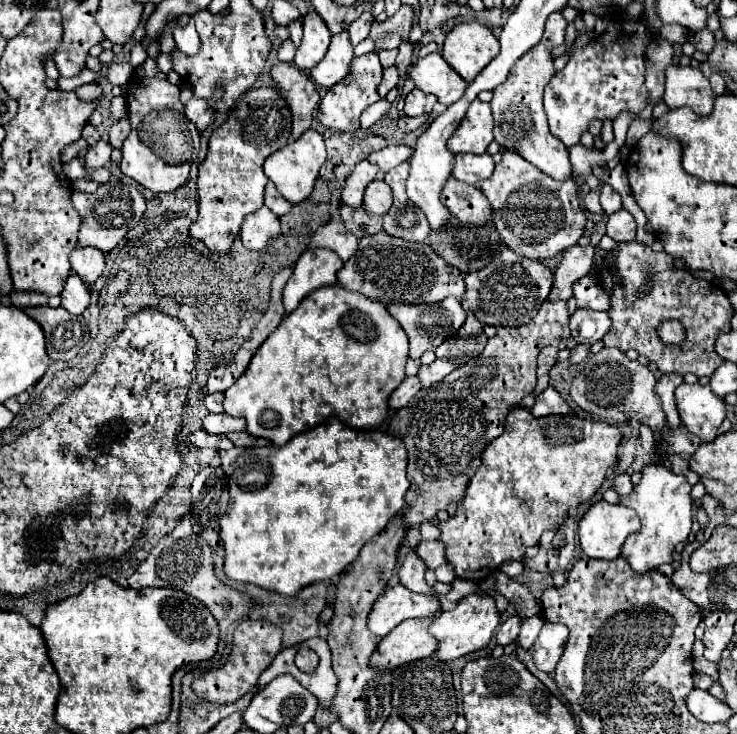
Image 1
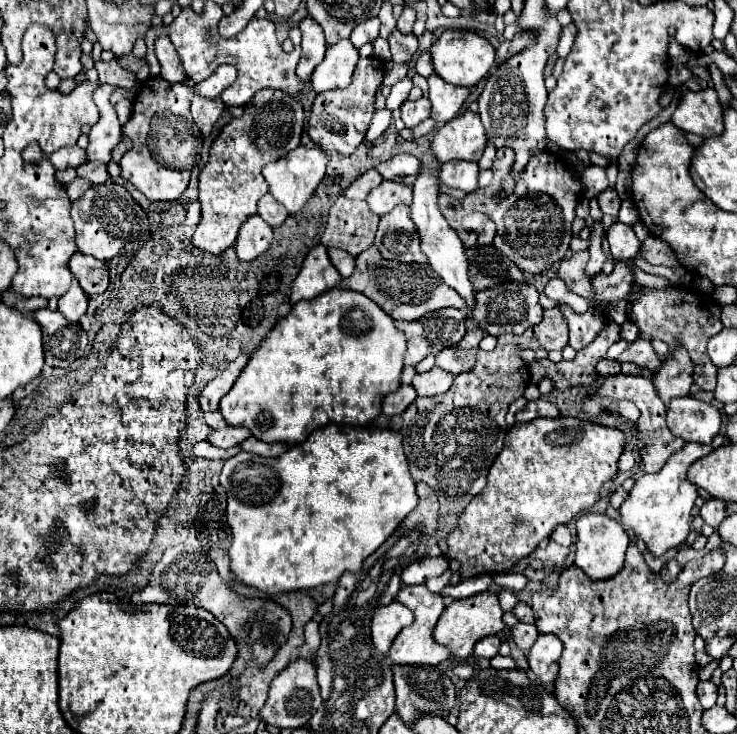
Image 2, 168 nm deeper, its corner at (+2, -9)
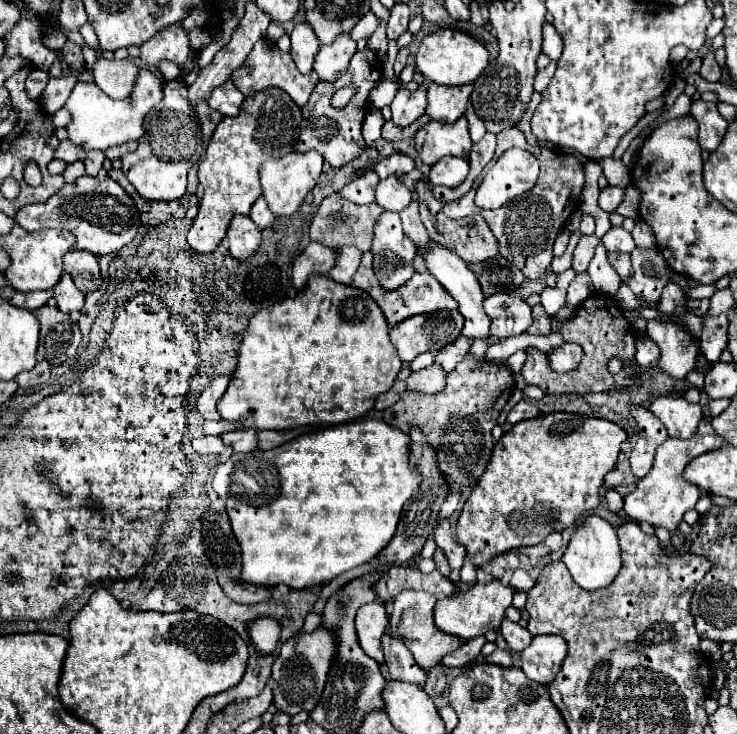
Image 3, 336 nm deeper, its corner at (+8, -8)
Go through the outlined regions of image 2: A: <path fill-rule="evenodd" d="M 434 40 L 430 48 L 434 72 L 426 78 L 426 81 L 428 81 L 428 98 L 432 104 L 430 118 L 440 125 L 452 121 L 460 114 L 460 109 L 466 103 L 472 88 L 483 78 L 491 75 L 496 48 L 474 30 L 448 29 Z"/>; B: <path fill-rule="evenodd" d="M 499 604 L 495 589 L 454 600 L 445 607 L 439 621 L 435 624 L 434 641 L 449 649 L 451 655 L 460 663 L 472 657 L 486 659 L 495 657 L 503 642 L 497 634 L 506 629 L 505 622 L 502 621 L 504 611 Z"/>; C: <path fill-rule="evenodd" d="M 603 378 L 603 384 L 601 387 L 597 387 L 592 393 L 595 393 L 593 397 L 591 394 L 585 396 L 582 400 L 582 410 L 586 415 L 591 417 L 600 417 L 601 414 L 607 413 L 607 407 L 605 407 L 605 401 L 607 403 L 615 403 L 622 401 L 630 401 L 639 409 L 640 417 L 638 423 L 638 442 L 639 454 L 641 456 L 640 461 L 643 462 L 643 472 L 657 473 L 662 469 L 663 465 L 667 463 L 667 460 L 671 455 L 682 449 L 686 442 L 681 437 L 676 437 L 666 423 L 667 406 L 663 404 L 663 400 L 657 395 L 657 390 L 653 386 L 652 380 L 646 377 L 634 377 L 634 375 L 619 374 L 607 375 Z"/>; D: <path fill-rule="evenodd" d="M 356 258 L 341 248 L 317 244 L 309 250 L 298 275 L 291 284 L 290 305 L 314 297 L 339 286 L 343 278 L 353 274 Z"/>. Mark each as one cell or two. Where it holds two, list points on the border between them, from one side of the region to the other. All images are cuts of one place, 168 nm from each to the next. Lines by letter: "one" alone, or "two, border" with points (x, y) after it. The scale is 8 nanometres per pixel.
A: two, border (433, 72), (436, 72), (452, 84), (471, 88)
B: two, border (496, 635), (484, 636), (473, 647), (473, 656)
C: one
D: two, border (328, 248), (327, 253), (330, 262), (343, 277)

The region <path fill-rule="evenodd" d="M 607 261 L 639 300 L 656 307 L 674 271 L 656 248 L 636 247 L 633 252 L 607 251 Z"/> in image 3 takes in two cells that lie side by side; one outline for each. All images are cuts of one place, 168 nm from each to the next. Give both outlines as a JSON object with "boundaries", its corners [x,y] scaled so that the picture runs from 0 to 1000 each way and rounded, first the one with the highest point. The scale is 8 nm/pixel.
{"boundaries":[[[[863,337],[855,343],[858,377],[849,387],[867,409],[890,418],[897,411],[897,399],[912,381],[915,369],[890,338]]],[[[824,342],[824,356],[826,356],[832,368],[840,373],[844,386],[852,384],[852,380],[858,377],[855,345]]]]}

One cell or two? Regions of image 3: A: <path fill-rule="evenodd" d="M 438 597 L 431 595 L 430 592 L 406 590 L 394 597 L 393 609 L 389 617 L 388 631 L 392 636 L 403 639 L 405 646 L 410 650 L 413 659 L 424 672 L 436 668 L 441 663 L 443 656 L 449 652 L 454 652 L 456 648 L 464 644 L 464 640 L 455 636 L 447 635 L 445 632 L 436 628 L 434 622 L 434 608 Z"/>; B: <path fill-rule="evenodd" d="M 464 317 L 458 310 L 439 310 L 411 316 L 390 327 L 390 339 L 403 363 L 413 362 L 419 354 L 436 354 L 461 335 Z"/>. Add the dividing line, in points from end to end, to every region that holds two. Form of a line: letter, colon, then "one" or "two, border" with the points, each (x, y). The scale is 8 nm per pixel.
A: one
B: one

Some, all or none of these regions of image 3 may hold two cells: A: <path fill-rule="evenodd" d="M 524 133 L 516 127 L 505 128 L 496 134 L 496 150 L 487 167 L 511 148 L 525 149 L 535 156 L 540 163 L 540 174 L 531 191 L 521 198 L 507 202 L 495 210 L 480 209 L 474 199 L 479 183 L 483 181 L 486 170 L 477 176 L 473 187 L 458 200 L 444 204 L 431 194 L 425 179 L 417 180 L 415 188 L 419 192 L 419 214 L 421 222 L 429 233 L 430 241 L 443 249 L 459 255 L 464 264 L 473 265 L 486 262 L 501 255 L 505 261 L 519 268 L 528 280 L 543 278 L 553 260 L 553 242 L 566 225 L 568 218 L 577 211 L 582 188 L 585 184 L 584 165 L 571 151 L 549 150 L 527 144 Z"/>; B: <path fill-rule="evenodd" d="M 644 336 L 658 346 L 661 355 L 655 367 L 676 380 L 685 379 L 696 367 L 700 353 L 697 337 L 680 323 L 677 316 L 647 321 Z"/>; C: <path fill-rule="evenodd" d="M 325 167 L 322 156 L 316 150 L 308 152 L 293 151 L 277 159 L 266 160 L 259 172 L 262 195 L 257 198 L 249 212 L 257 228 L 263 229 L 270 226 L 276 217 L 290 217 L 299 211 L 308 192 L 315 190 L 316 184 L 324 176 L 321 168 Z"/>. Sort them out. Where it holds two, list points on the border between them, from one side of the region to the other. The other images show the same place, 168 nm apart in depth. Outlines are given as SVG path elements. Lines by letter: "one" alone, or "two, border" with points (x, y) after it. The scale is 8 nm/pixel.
A: two, border (444, 204), (442, 211), (451, 218), (478, 213), (486, 221), (497, 241), (500, 254)
B: one
C: two, border (262, 194), (268, 209), (275, 217)

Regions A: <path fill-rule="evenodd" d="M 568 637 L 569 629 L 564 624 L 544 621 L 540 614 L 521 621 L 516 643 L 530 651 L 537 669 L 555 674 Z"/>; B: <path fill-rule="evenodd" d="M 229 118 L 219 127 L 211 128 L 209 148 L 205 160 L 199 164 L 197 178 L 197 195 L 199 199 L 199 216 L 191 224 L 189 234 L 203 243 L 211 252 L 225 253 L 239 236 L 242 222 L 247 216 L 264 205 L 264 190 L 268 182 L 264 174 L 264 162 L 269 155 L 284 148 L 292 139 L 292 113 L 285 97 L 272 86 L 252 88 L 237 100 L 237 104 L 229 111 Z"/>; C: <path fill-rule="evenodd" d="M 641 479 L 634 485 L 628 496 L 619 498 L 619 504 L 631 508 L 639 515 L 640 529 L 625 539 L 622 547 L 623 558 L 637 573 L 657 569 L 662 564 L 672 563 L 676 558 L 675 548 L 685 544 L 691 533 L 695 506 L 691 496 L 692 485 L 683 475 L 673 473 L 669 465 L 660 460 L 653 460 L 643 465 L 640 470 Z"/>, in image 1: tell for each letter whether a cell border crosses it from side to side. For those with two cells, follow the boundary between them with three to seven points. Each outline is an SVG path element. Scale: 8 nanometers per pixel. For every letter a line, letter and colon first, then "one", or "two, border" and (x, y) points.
A: two, border (544, 621), (537, 636), (530, 650)
B: one
C: one

